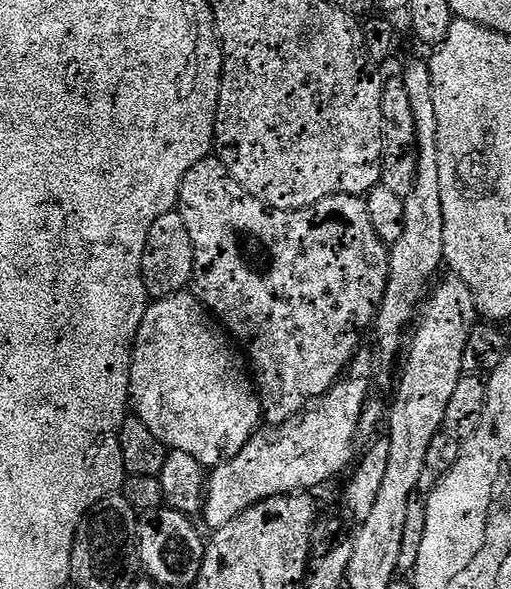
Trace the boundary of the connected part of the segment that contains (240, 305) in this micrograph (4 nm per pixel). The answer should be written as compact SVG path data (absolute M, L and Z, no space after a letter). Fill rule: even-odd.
M216 158L201 160L184 174L182 185L178 191L176 211L184 218L188 226L188 234L194 243L194 279L192 281L192 296L206 308L211 308L222 319L221 327L231 337L242 343L241 351L252 369L252 379L256 385L256 395L262 401L262 414L265 423L286 426L291 423L309 405L323 396L329 388L338 383L344 370L349 369L352 361L359 355L358 347L362 344L362 335L373 325L378 307L382 304L386 283L390 277L390 254L387 245L383 243L376 230L372 230L372 218L368 218L368 206L361 196L329 196L307 208L296 208L293 212L268 208L256 197L248 196L241 188L235 186L229 179L223 178L218 188L210 189L206 180L214 180L223 167ZM366 256L370 269L358 268L357 260Z

